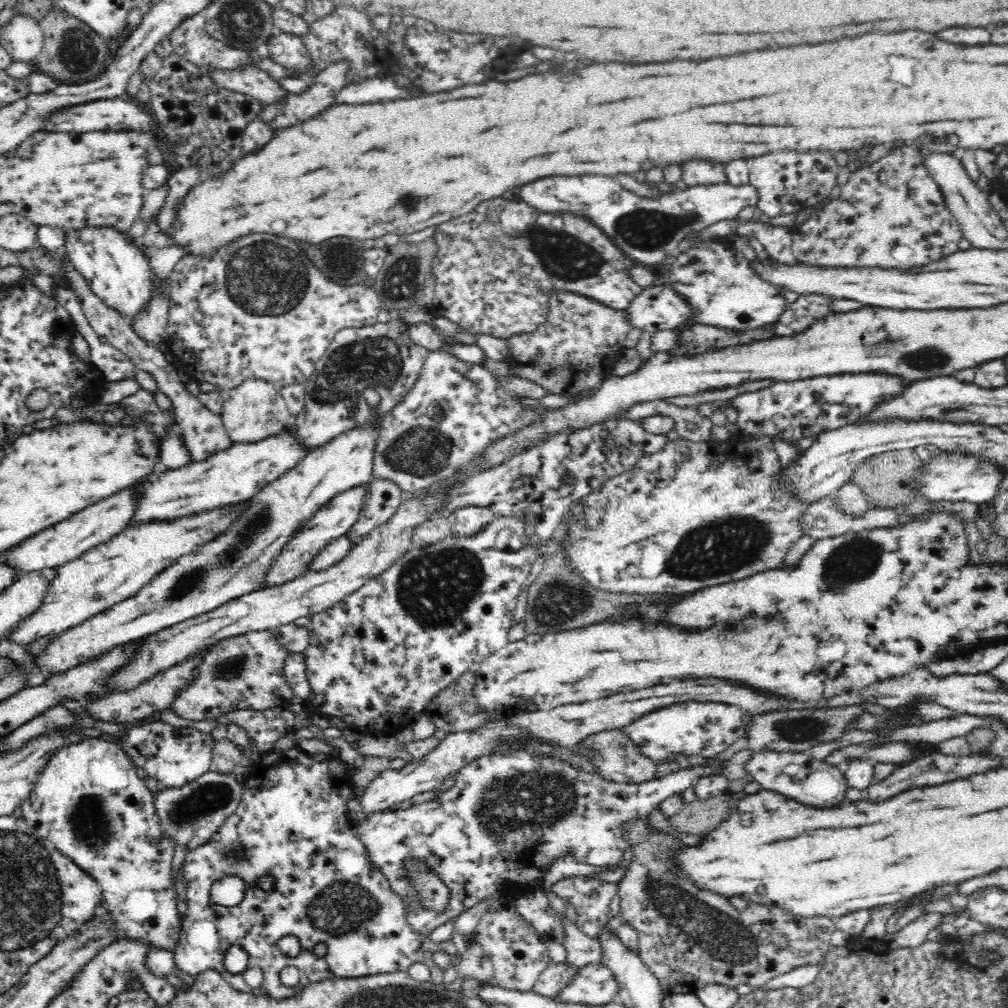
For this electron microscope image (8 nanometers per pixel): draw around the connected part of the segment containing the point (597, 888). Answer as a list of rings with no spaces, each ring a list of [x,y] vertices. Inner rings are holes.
[[[590,876],[575,877],[556,882],[551,887],[551,891],[556,893],[564,902],[569,902],[574,906],[577,914],[575,925],[590,938],[596,938],[600,929],[606,927],[607,922],[621,912],[620,884],[607,884]]]

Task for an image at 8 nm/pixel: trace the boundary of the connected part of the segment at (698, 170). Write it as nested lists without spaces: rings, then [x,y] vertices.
[[[688,160],[682,166],[681,184],[688,186],[726,183],[724,164],[708,160]]]

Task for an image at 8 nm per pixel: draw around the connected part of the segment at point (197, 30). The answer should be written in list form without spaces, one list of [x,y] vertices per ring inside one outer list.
[[[200,13],[185,18],[168,37],[173,52],[196,66],[220,70],[256,66],[250,59],[250,51],[232,48],[228,43],[211,37],[206,31],[204,15]]]

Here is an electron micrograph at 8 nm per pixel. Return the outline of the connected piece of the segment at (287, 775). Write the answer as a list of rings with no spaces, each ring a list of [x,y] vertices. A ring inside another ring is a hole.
[[[293,747],[292,749],[286,750],[272,750],[261,754],[260,760],[253,763],[248,775],[242,778],[242,800],[238,804],[238,809],[235,814],[232,814],[222,826],[220,826],[214,837],[207,844],[197,847],[195,850],[189,851],[186,854],[184,862],[182,862],[182,871],[184,871],[186,896],[185,900],[187,902],[187,910],[182,916],[183,921],[180,927],[178,946],[174,952],[174,962],[182,972],[187,972],[192,976],[196,976],[206,970],[215,970],[219,972],[228,984],[231,984],[236,990],[240,990],[245,993],[254,994],[256,996],[270,997],[276,1000],[282,1000],[285,998],[290,998],[295,994],[298,994],[304,987],[307,987],[310,983],[318,982],[324,979],[333,979],[334,977],[350,978],[350,977],[367,977],[373,974],[391,973],[396,971],[407,971],[410,966],[414,963],[422,963],[428,966],[431,972],[431,980],[434,983],[442,984],[443,976],[442,969],[439,969],[433,962],[433,954],[438,951],[444,951],[453,958],[459,957],[457,953],[456,946],[450,940],[446,944],[436,945],[430,939],[428,935],[423,935],[417,933],[410,927],[407,921],[407,914],[405,909],[405,904],[403,903],[402,897],[392,891],[388,879],[380,873],[380,870],[371,862],[367,857],[368,852],[360,838],[356,837],[354,826],[350,821],[351,812],[348,810],[346,802],[348,798],[355,798],[354,786],[352,781],[352,776],[350,776],[350,767],[341,761],[339,757],[328,758],[326,761],[318,762],[315,761],[311,755],[306,754],[298,747]],[[226,876],[238,876],[246,882],[247,890],[242,898],[242,902],[238,906],[218,906],[214,904],[210,898],[210,891],[214,882],[226,878]],[[262,876],[270,876],[275,879],[275,890],[272,892],[264,892],[262,889],[258,888],[258,878]],[[284,936],[296,936],[298,941],[300,941],[300,954],[296,958],[290,958],[284,955],[278,949],[278,942],[280,938]],[[317,944],[325,944],[328,948],[326,956],[324,958],[318,958],[314,954],[314,947]],[[230,946],[240,946],[248,952],[248,966],[247,968],[252,968],[253,966],[259,966],[263,971],[264,980],[260,987],[253,988],[246,984],[242,974],[232,974],[225,970],[224,966],[224,952],[230,948]],[[286,966],[294,966],[298,968],[300,973],[300,982],[296,986],[284,986],[280,981],[280,971]]]

